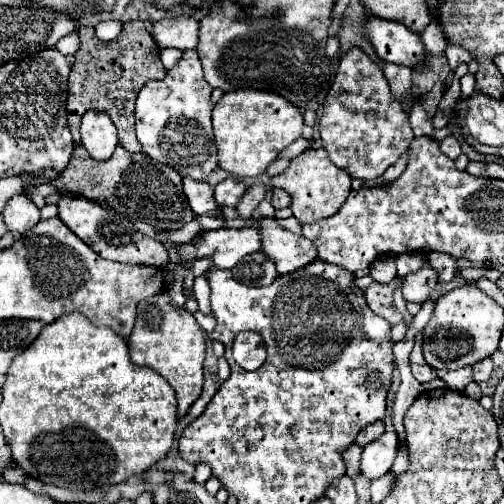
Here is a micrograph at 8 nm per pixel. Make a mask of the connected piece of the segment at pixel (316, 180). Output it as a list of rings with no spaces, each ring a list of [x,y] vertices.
[[[310,148],[310,150],[302,152],[300,156],[290,160],[290,166],[286,168],[284,174],[274,176],[270,180],[272,188],[282,188],[290,194],[290,198],[292,198],[290,208],[302,224],[318,222],[322,218],[336,214],[336,210],[340,210],[340,206],[344,204],[344,198],[350,194],[350,182],[352,182],[350,174],[346,170],[334,166],[324,148],[318,148],[318,150]]]

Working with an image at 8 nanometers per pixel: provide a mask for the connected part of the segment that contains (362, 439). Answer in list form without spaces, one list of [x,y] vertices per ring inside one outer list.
[[[376,420],[376,422],[372,422],[370,426],[366,426],[364,430],[360,430],[360,434],[358,434],[358,438],[356,438],[356,444],[364,448],[364,446],[370,444],[374,438],[378,438],[380,434],[384,434],[384,430],[386,430],[384,422],[382,422],[382,420]]]

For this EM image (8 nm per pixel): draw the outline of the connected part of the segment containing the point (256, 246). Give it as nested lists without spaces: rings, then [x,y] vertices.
[[[256,224],[244,226],[240,230],[218,228],[218,230],[204,230],[198,232],[190,242],[176,244],[180,262],[208,258],[220,270],[232,270],[240,258],[252,254],[262,248],[260,234]]]

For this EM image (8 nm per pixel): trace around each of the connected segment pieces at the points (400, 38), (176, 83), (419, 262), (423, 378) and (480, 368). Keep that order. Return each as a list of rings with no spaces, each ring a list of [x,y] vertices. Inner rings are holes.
[[[370,16],[366,32],[380,60],[404,64],[408,68],[424,62],[426,48],[420,40],[420,34],[408,30],[404,24]]]
[[[188,50],[188,52],[184,52],[182,60],[166,72],[164,80],[152,80],[138,92],[136,114],[134,114],[136,116],[136,136],[138,136],[138,142],[142,144],[142,152],[162,164],[176,168],[176,172],[180,176],[188,176],[198,182],[206,182],[208,174],[216,168],[216,142],[214,142],[212,124],[210,124],[210,112],[212,112],[210,92],[212,92],[212,88],[208,86],[208,82],[202,76],[202,66],[200,66],[198,54],[194,50]]]
[[[400,254],[396,258],[396,264],[398,264],[398,278],[404,278],[404,276],[428,266],[428,258],[422,254]]]
[[[412,364],[412,374],[414,374],[414,378],[416,378],[418,382],[422,382],[422,384],[426,384],[426,382],[430,382],[430,380],[436,378],[436,370],[430,368],[428,364],[424,364],[424,366]]]
[[[484,358],[484,362],[474,364],[474,380],[476,380],[476,382],[488,380],[490,374],[492,374],[492,360],[490,360],[490,358]]]

